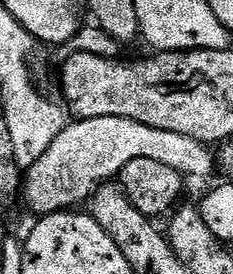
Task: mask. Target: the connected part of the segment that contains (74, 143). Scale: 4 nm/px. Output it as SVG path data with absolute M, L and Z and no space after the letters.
M105 117L104 119L71 120L64 131L56 137L52 147L44 151L36 163L29 166L24 173L24 197L30 204L29 212L34 215L60 213L73 210L81 203L89 202L91 194L100 185L113 182L118 174L132 163L132 159L156 159L172 167L172 171L182 174L183 178L210 177L216 173L216 157L211 146L203 141L188 139L188 135L176 135L176 131L160 131L156 127L144 127L144 123L136 123L132 119Z

